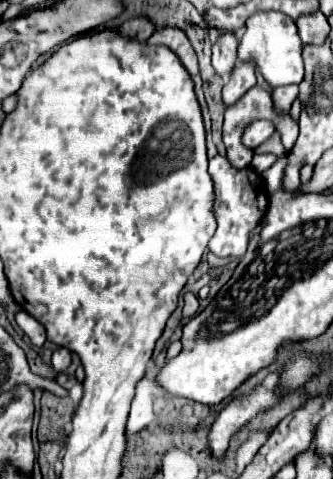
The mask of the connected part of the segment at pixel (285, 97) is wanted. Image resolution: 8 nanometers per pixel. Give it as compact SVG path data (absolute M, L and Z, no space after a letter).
M293 84L285 86L285 88L275 88L271 98L273 98L273 104L277 106L279 112L289 112L289 108L291 108L293 100L297 98L297 94L299 94L299 86Z

